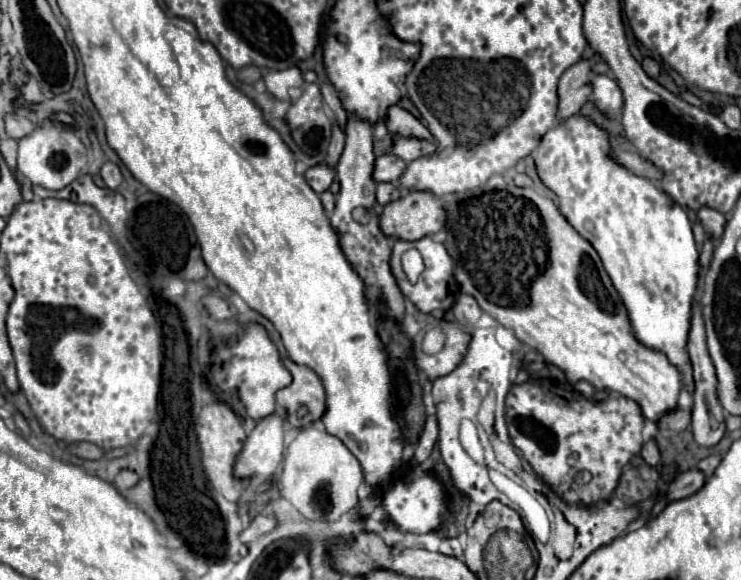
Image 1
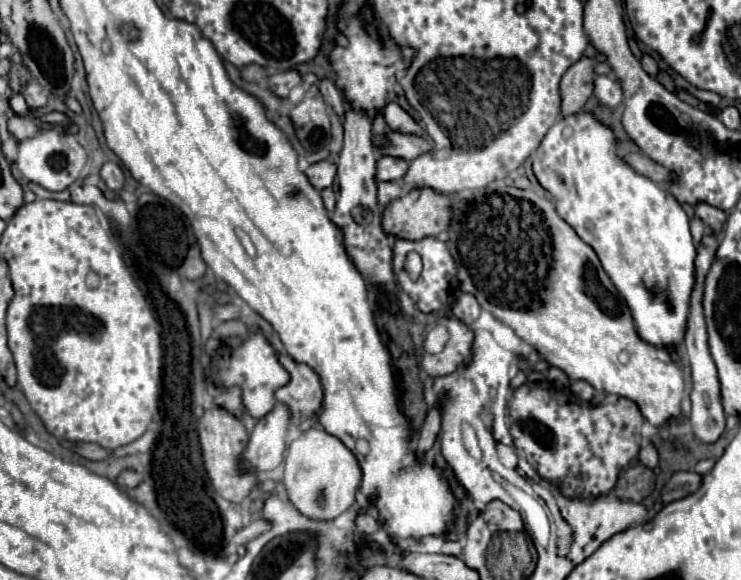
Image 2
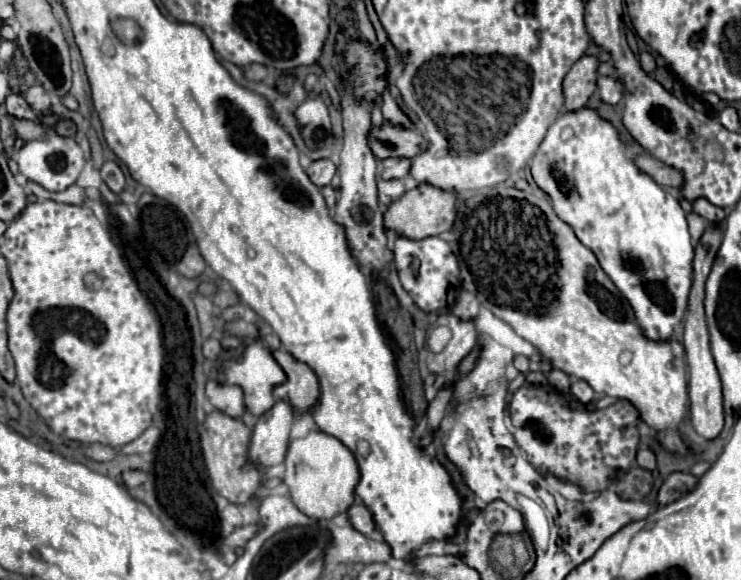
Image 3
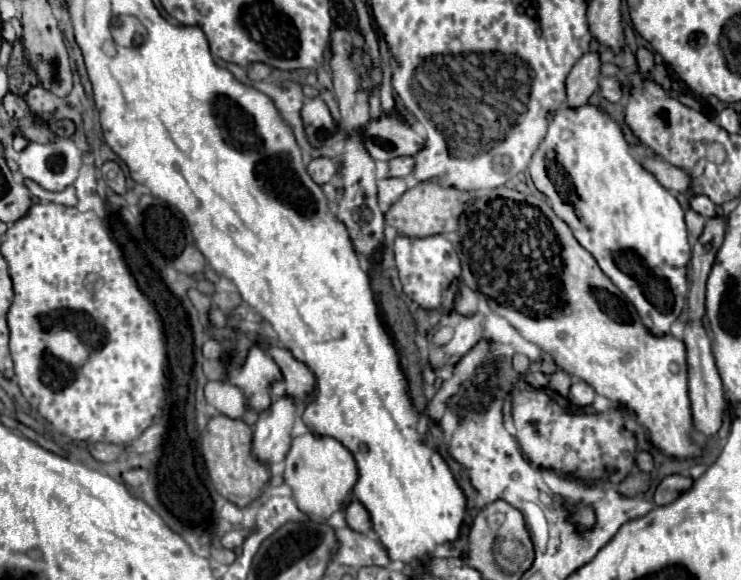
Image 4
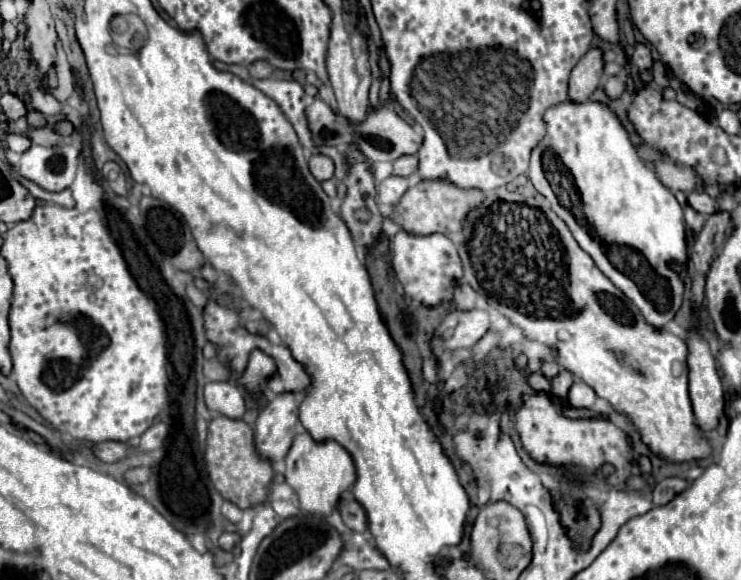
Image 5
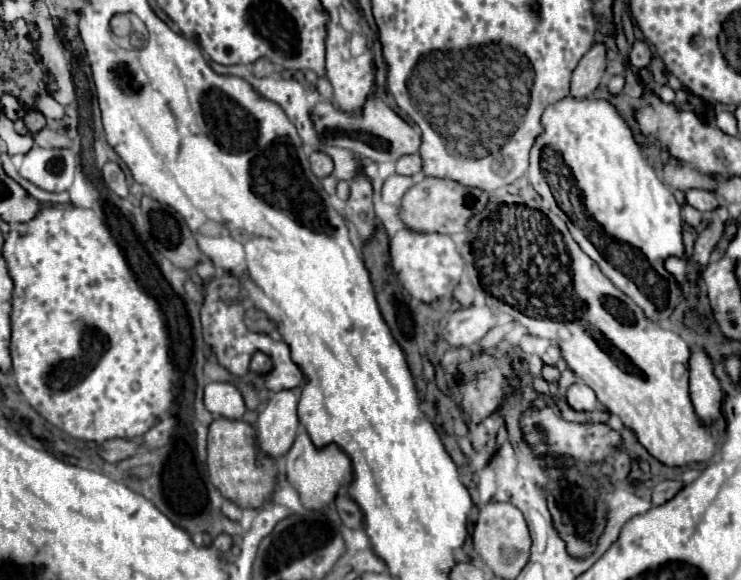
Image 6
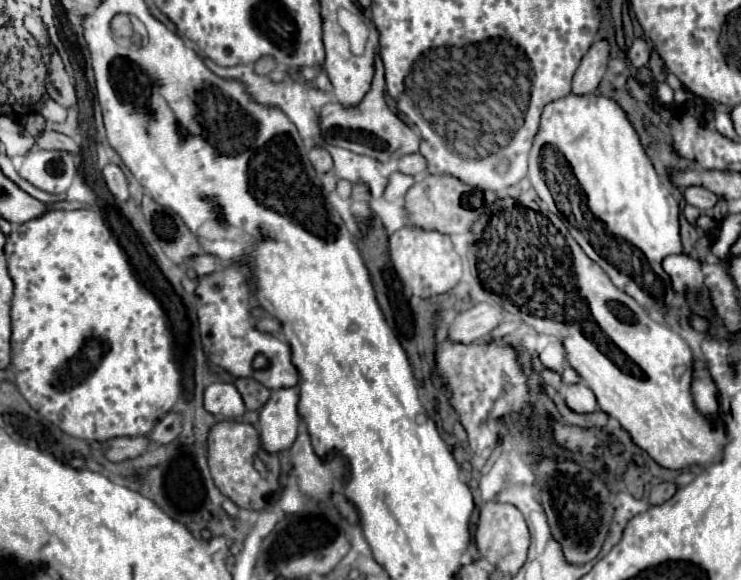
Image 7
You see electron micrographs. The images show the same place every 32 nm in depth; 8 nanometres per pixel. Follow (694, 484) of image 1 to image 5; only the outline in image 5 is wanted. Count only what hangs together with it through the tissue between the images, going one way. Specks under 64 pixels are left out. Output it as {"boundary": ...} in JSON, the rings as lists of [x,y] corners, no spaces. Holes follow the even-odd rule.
{"boundary":[[[666,478],[654,486],[654,506],[668,504],[678,492],[682,492],[688,486],[682,478]]]}

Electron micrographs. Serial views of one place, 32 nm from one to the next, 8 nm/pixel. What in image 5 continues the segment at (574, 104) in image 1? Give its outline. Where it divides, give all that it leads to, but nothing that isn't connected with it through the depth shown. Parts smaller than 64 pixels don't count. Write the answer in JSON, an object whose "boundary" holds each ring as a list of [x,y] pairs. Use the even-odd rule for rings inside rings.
{"boundary":[[[592,48],[582,56],[582,60],[576,64],[576,68],[570,74],[570,82],[568,82],[570,100],[574,102],[588,100],[590,94],[598,88],[602,74],[604,74],[602,50]]]}

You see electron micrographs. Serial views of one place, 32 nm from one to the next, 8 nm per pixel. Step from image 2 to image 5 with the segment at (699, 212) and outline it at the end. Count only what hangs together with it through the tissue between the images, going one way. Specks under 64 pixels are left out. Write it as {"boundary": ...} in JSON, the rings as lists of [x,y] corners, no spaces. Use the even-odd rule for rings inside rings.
{"boundary":[[[694,190],[694,192],[688,194],[688,204],[690,204],[694,210],[702,212],[702,214],[712,214],[712,212],[718,210],[718,202],[716,202],[710,194],[698,192],[698,190]]]}

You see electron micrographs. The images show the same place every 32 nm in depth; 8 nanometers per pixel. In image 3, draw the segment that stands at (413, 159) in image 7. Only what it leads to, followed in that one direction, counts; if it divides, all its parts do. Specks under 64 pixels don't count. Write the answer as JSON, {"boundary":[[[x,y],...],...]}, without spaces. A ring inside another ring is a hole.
{"boundary":[[[392,158],[392,160],[384,160],[384,176],[386,180],[390,178],[406,178],[410,172],[412,160],[410,158]]]}

